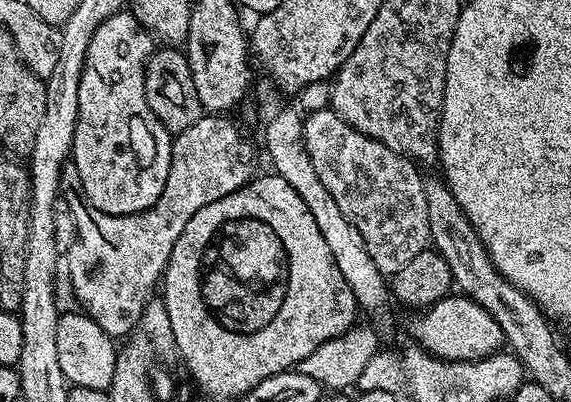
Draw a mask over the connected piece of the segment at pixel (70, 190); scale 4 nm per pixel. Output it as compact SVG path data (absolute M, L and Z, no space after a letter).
M207 113L196 120L192 128L184 128L184 132L176 135L170 147L170 171L164 192L160 192L160 200L156 200L152 208L139 214L100 212L100 208L93 206L83 194L80 172L76 172L72 164L62 167L58 192L68 208L72 208L72 216L76 216L76 240L72 240L72 248L64 255L64 274L70 277L70 286L82 305L79 307L92 320L96 320L96 324L100 324L110 338L125 339L137 326L144 308L150 303L160 279L166 273L166 265L172 256L172 248L176 248L176 240L180 240L180 232L188 228L188 220L192 220L200 208L236 192L255 177L254 146L226 118L229 117Z

